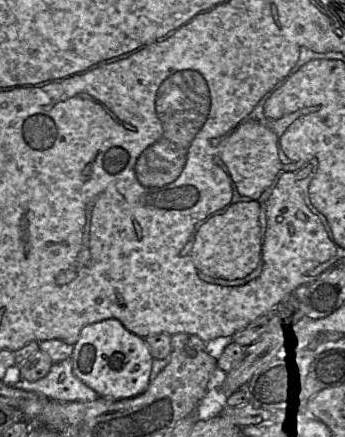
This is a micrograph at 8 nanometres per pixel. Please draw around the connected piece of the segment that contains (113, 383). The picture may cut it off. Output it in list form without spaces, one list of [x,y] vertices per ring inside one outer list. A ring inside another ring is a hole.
[[[115,318],[89,324],[82,328],[71,356],[74,375],[93,389],[100,397],[111,400],[132,398],[145,392],[150,384],[153,357],[145,340],[130,331]]]

